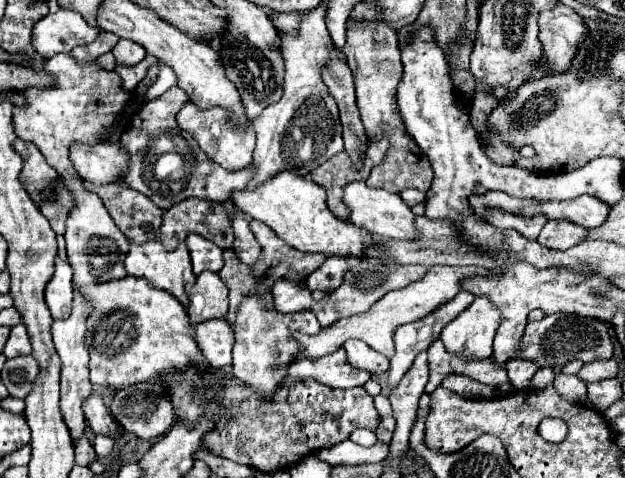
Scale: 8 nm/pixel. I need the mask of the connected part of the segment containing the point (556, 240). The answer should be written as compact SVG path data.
M549 220L545 228L541 230L537 242L547 248L555 250L567 250L571 246L577 246L587 238L587 230L573 224L573 222L563 222L563 220Z

